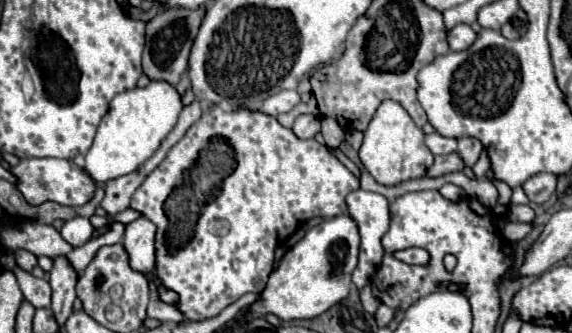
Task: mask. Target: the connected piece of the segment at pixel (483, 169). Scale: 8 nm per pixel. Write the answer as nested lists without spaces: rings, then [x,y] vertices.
[[[484,149],[481,153],[481,157],[479,157],[479,161],[473,165],[473,171],[475,171],[475,175],[477,175],[477,177],[483,177],[483,175],[490,170],[490,167],[491,162],[486,149]]]

